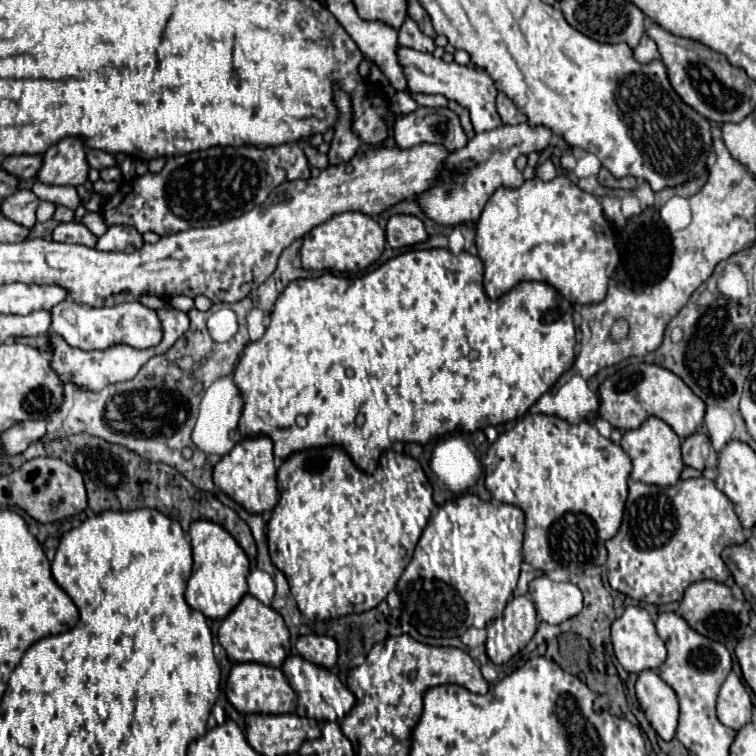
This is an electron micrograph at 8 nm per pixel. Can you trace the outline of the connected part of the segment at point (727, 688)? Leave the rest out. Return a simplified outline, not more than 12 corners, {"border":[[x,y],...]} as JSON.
{"border":[[734,672],[720,688],[718,720],[732,730],[750,722],[752,702]]}

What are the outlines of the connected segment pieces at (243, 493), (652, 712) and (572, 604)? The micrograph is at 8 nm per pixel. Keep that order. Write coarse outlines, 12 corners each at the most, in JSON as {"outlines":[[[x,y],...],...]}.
{"outlines":[[[242,438],[214,484],[250,514],[278,504],[272,440]],[[654,670],[636,680],[636,697],[658,736],[672,740],[676,692]],[[530,582],[540,620],[560,624],[582,610],[572,582]]]}

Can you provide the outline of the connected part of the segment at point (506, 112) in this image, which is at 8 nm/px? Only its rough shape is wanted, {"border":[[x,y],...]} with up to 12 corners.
{"border":[[498,92],[498,114],[504,124],[520,124],[528,118],[504,94]]}

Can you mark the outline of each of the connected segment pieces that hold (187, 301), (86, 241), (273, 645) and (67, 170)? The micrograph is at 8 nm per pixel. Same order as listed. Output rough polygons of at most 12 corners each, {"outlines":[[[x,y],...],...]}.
{"outlines":[[[172,296],[168,302],[176,310],[190,312],[194,300],[186,296]],[[80,222],[58,224],[52,240],[92,248],[96,236]],[[246,594],[220,622],[230,662],[280,668],[282,616]],[[62,138],[36,174],[50,186],[88,180],[86,146]]]}

